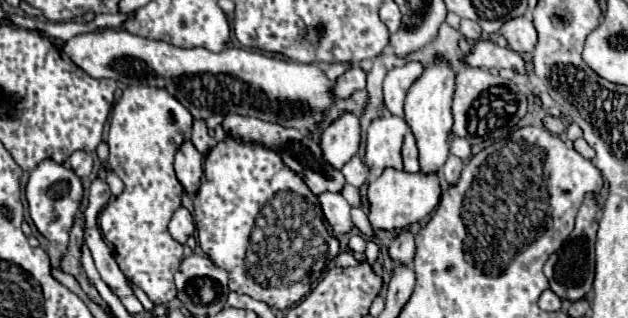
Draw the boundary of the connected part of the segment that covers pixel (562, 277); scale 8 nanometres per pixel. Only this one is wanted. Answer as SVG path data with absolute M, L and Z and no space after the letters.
M588 194L580 206L580 212L576 216L576 228L568 236L568 240L562 244L560 250L556 250L548 262L544 264L544 274L550 282L550 290L558 294L562 300L580 300L592 290L594 280L594 242L596 242L596 230L598 230L598 218L596 212L600 212L598 200L594 194Z

